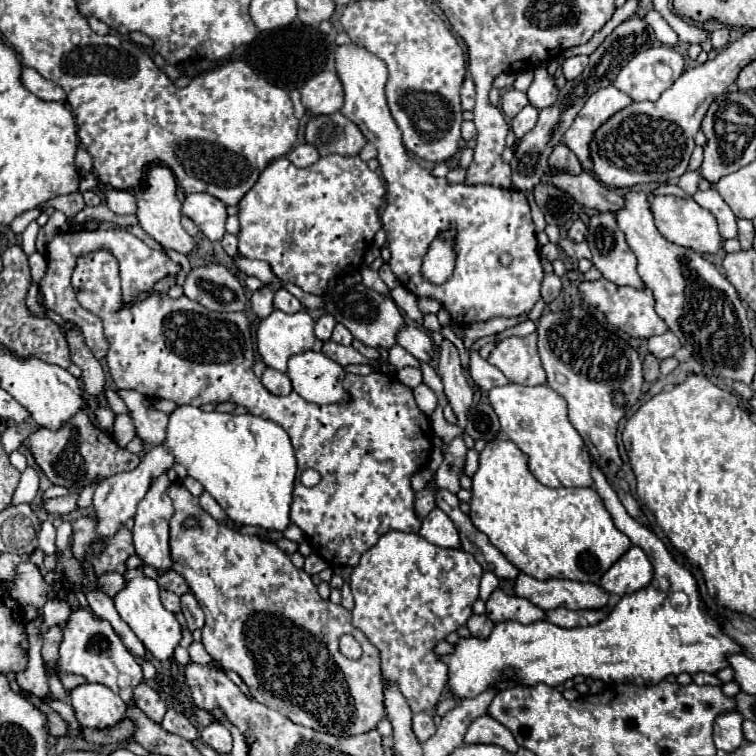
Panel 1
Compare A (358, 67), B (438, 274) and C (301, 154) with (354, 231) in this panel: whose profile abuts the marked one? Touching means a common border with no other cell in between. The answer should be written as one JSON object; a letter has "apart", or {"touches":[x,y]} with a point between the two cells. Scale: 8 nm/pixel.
{"A":{"touches":[385,197]},"B":"apart","C":{"touches":[299,166]}}

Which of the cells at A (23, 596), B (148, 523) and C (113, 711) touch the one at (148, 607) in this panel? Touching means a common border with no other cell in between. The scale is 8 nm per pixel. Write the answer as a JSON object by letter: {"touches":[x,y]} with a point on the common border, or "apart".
{"A":"apart","B":{"touches":[140,558]},"C":"apart"}

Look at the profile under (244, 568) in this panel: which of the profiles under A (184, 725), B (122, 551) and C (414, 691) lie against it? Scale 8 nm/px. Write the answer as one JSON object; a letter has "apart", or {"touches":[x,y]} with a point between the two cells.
{"A":"apart","B":"apart","C":{"touches":[370,642]}}

